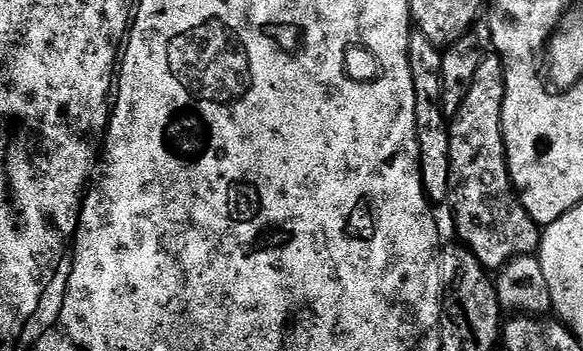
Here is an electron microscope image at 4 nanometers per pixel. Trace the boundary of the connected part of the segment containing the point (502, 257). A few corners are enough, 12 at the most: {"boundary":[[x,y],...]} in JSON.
{"boundary":[[491,53],[449,120],[461,242],[497,273],[542,244],[506,166]]}

